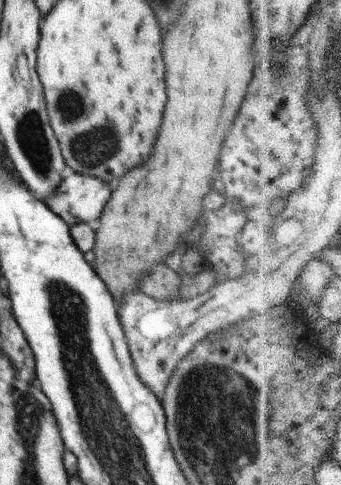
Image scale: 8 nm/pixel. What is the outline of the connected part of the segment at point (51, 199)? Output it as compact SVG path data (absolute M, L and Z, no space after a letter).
M74 172L44 202L68 226L92 222L101 217L112 194L112 185L99 178Z

